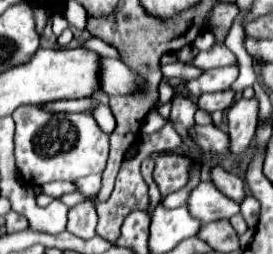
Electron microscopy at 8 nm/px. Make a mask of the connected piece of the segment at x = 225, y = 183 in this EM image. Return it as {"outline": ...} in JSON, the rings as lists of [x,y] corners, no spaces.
{"outline":[[[213,167],[211,171],[211,181],[215,183],[215,187],[227,195],[229,199],[235,199],[235,203],[241,203],[245,197],[245,181],[229,171],[225,171],[223,167]]]}

